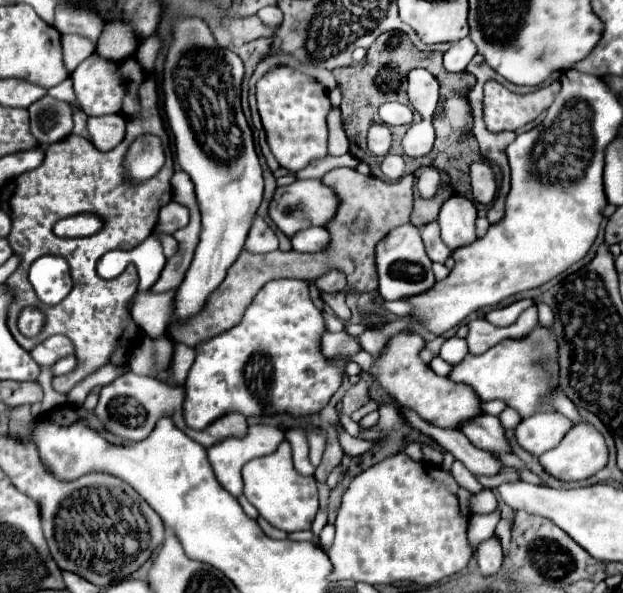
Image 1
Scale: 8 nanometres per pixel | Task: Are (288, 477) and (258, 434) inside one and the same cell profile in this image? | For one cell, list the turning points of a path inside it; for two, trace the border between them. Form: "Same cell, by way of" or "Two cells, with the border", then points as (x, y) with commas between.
Two cells, with the border (243, 494), (244, 483), (241, 469), (249, 461), (257, 457), (264, 457), (274, 453), (277, 447), (286, 439)

